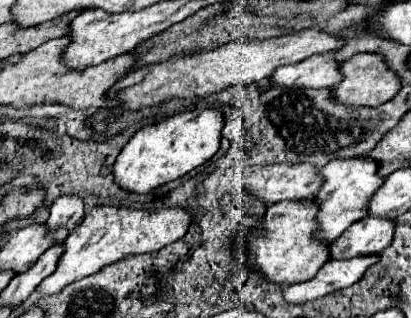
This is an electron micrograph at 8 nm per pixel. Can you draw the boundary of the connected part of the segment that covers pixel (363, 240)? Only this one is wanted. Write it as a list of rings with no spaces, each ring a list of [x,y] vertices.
[[[366,216],[346,228],[346,232],[342,232],[338,240],[328,246],[330,260],[348,260],[354,256],[380,254],[392,242],[392,232],[394,220]]]

